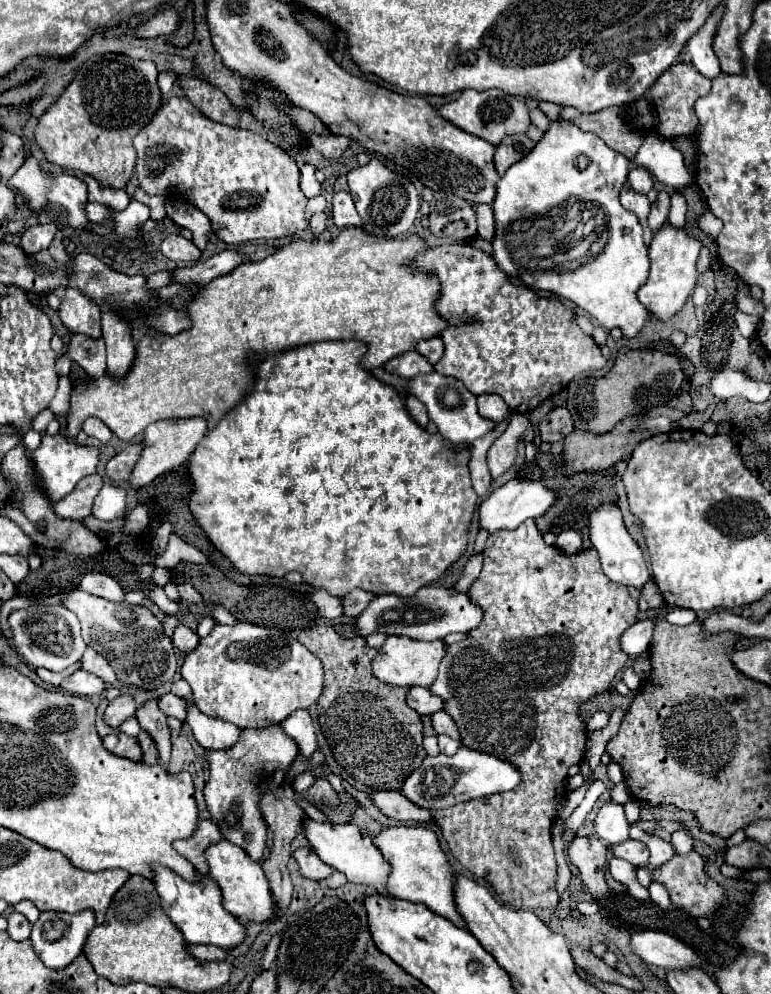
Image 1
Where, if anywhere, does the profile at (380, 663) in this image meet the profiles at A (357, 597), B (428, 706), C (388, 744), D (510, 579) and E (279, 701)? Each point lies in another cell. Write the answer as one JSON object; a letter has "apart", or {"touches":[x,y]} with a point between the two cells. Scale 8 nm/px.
{"A":"apart","B":{"touches":[420,686]},"C":{"touches":[382,679]},"D":{"touches":[439,666]},"E":"apart"}

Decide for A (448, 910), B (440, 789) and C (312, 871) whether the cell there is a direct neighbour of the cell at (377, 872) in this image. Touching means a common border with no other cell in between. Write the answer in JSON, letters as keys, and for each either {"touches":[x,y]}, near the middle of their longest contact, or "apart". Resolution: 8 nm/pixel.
{"A":{"touches":[384,858]},"B":"apart","C":{"touches":[321,858]}}

